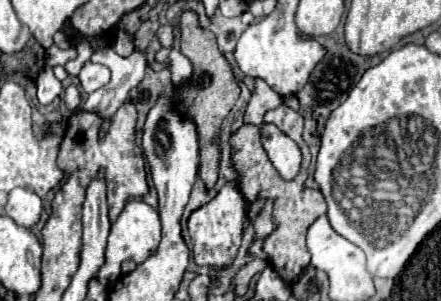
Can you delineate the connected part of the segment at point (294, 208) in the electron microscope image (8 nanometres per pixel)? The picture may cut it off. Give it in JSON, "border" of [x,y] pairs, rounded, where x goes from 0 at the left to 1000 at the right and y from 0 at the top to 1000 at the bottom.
{"border":[[[630,352],[621,365],[608,365],[599,379],[599,405],[617,405],[626,412],[649,452],[658,452],[685,498],[685,565],[680,578],[649,605],[630,585],[630,571],[621,565],[621,551],[612,545],[612,532],[603,525],[603,505],[590,485],[590,425],[576,412],[549,412],[526,452],[522,452],[522,485],[526,485],[526,551],[544,591],[544,625],[558,651],[562,671],[580,671],[585,658],[603,664],[603,658],[621,658],[621,698],[617,698],[617,731],[621,731],[621,764],[617,777],[599,797],[594,824],[608,850],[612,884],[626,897],[626,910],[662,944],[671,937],[689,897],[703,877],[703,837],[694,831],[694,771],[698,757],[712,744],[717,724],[735,718],[739,704],[739,671],[735,651],[721,631],[698,631],[689,625],[689,598],[698,578],[698,545],[703,545],[703,498],[694,485],[694,472],[685,465],[685,425],[689,425],[689,399],[676,372],[667,372],[653,352]]]}

